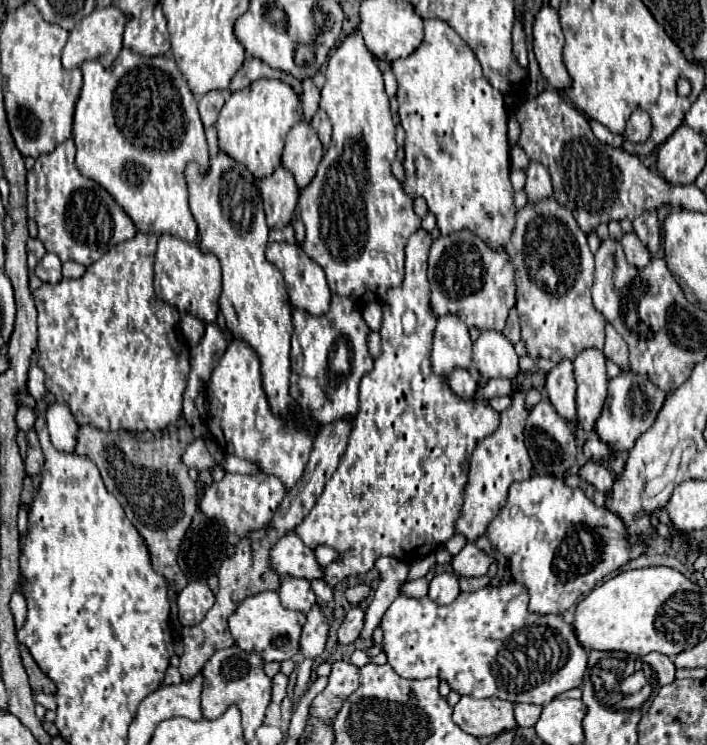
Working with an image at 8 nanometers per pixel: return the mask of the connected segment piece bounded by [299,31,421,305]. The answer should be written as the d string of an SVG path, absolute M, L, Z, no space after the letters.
M359 31L351 33L329 57L327 63L327 81L321 89L319 105L327 111L333 137L331 145L325 151L325 157L319 163L317 175L301 191L299 209L305 223L307 235L303 241L305 253L323 267L329 287L333 293L349 297L351 301L379 301L387 289L401 285L404 278L405 243L407 237L419 229L421 219L413 211L413 199L405 193L403 185L391 173L391 165L397 155L395 143L395 123L389 111L389 99L383 87L381 71L375 63L375 57L363 45Z

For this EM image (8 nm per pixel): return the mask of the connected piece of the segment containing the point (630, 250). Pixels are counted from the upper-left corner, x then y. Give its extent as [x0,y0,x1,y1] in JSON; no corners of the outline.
[621,233,651,269]

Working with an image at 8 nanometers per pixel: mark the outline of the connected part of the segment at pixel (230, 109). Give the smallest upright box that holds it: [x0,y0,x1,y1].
[215,79,303,179]

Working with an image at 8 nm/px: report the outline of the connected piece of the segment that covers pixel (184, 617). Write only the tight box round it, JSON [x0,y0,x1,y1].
[177,581,215,625]

